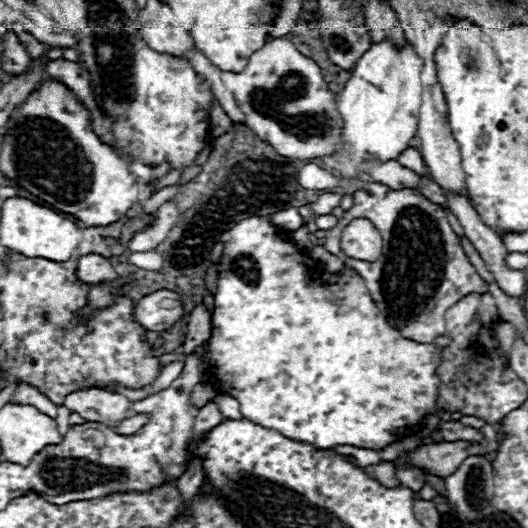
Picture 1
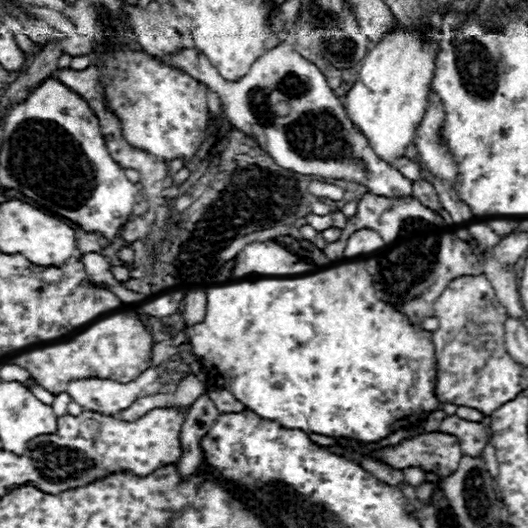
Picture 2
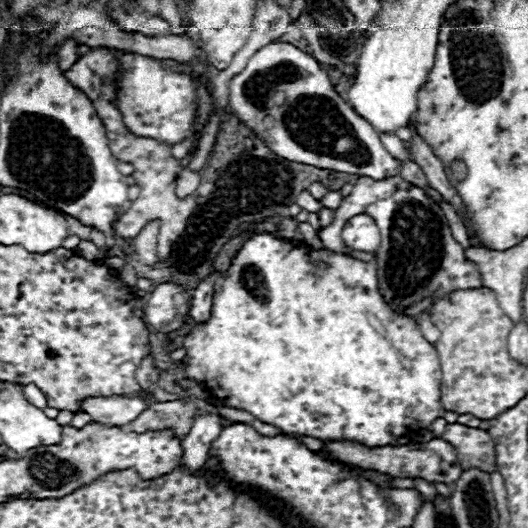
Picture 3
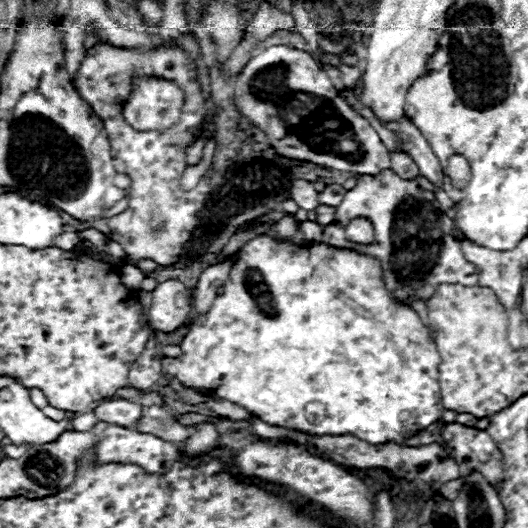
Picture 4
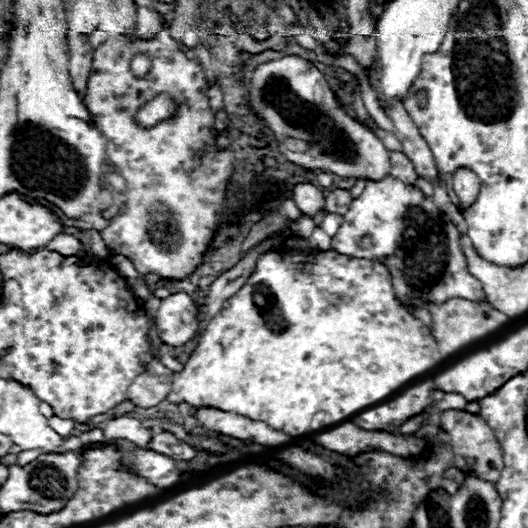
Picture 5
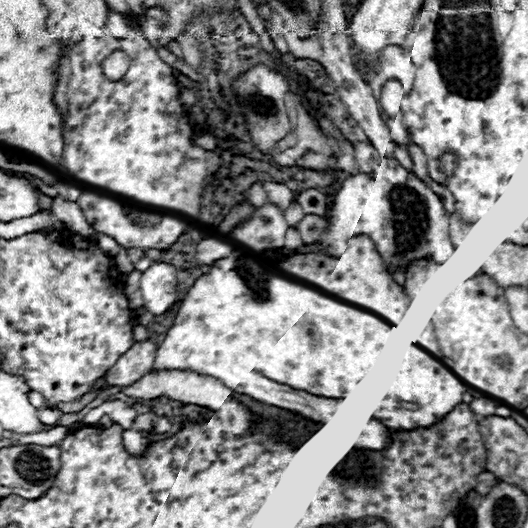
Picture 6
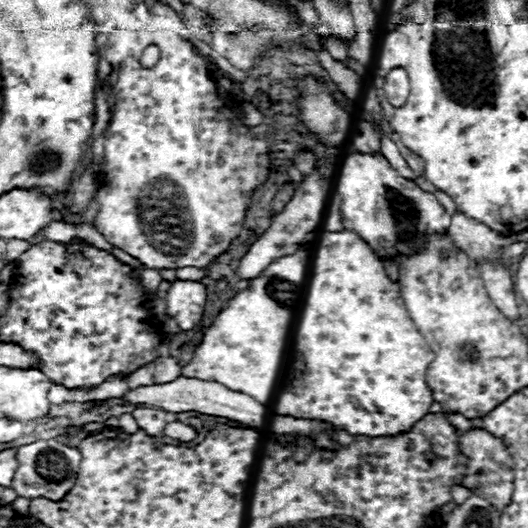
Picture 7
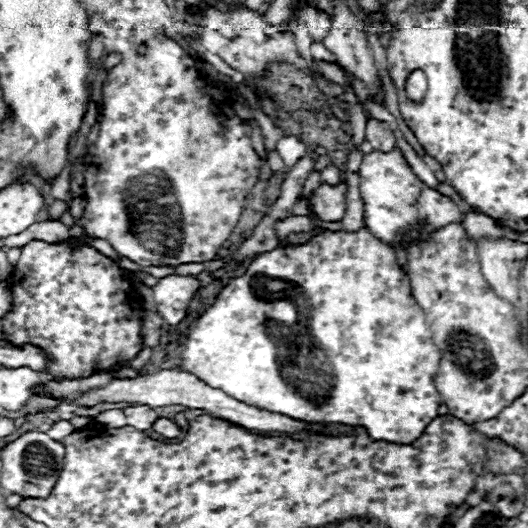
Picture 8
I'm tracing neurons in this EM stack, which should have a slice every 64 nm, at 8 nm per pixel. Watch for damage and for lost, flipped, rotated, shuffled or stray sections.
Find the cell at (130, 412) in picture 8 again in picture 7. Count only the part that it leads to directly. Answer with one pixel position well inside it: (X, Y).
(154, 421)

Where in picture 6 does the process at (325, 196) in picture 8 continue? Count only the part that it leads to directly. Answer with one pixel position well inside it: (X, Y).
(312, 227)

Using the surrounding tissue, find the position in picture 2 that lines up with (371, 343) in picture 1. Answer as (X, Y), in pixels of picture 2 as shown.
(368, 333)

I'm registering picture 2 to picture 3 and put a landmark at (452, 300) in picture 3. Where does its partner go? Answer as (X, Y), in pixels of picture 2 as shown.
(448, 286)

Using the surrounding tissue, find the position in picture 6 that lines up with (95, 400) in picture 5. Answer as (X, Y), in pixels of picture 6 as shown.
(81, 388)

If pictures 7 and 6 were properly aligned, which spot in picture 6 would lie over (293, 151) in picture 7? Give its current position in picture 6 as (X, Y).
(253, 158)

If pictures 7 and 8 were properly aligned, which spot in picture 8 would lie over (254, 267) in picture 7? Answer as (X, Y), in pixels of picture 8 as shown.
(237, 263)

